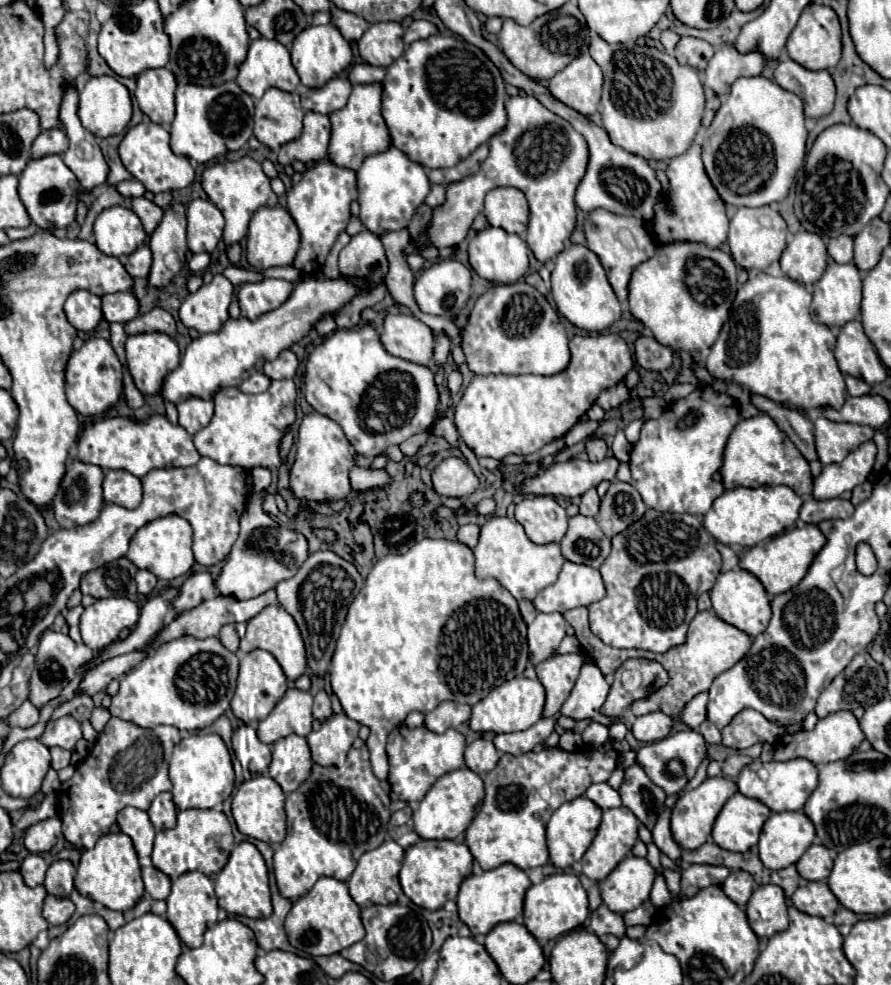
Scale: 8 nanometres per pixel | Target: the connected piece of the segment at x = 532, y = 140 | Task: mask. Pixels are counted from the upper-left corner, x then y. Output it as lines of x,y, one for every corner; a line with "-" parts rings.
532,96
508,98
506,112
508,124
500,134
492,136
488,144
490,154
480,164
480,170
460,182
452,182
446,192
446,204
432,212
428,244
436,248
460,244
476,214
484,210
484,196
494,186
514,186
526,194
530,204
528,246
534,256
546,264
562,252
564,242
576,226
574,192
586,174
588,144
584,136
570,126
570,122
552,114

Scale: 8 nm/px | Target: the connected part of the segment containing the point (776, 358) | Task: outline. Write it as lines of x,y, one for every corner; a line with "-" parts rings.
760,272
758,276
750,278
738,290
730,310
730,318
722,326
718,340
710,348
710,356
706,358
706,368
710,370
710,374
718,380
746,386
750,392
762,394
778,404
790,402
796,408
840,408
846,400
846,384
834,358
836,336
830,332
828,326
812,320
810,302
812,294
804,286
800,286
800,282
792,282
792,278
788,276
776,278

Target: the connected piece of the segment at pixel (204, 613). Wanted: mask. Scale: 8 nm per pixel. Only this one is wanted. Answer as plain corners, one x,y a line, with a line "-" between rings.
268,590
268,592
264,592
264,594
260,594
260,596
256,598
246,601
239,601
236,600
236,598
232,598
232,596
222,596
222,594
218,594
216,598
206,600
206,602
202,602
200,606
196,606
196,608
184,612
180,618
170,620
170,622
160,630
160,638
156,640
154,646
160,646
162,642
170,642
170,640
180,638
180,636
184,636
184,634
190,634
190,636
194,636
194,638
218,636
218,632
220,632
220,628
222,628
224,624
248,622
250,618
253,618
256,614
261,612
264,606
270,606
270,604
276,604
276,602
278,602
278,600
276,600
276,592
274,592
274,590

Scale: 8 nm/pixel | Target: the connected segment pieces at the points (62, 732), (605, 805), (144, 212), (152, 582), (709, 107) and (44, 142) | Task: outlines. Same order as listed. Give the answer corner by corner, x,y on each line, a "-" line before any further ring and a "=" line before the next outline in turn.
64,716
56,722
48,722
46,730
42,734
42,742
52,748
52,746
60,746
66,750
74,750
76,742
82,738
82,728
80,722
76,722
76,718
72,716
=
606,782
592,784
592,786
586,790
586,798
590,798
590,800
592,800
594,804
598,804
602,810
608,810
608,808
622,806
618,790
610,788
=
132,198
132,210
138,214
138,218
144,224
146,234
152,234
154,228
158,226
158,222
164,216
164,210
160,206
156,206
152,200
148,198
=
138,570
138,574
136,574
136,586
138,586
138,592
140,592
140,594
150,596
150,594
154,592
156,584
158,584
158,578
156,578
152,572
148,572
148,570
=
706,90
706,112
704,112
704,120
702,124
708,126
716,114
716,110
720,108
720,98
716,98
716,94
712,94
712,90
=
44,130
32,144
32,158
42,158
44,154
62,154
68,148
68,138
62,130

